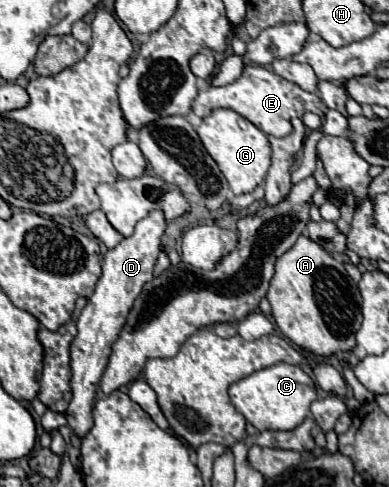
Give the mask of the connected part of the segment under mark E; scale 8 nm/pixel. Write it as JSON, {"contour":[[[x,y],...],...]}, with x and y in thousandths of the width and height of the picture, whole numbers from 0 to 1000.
{"contour":[[[661,131],[630,136],[620,160],[604,164],[599,172],[584,172],[568,181],[537,177],[532,185],[512,189],[512,197],[496,209],[496,230],[517,242],[542,234],[542,226],[553,226],[553,222],[604,226],[609,234],[620,234],[625,242],[635,242],[640,251],[666,259],[666,267],[676,267],[692,279],[712,279],[712,283],[748,275],[748,267],[753,267],[748,242],[779,242],[784,230],[805,230],[830,242],[846,226],[815,193],[784,189],[779,181],[758,177],[753,168],[738,168],[717,152],[681,144],[676,136],[661,136]]]}

